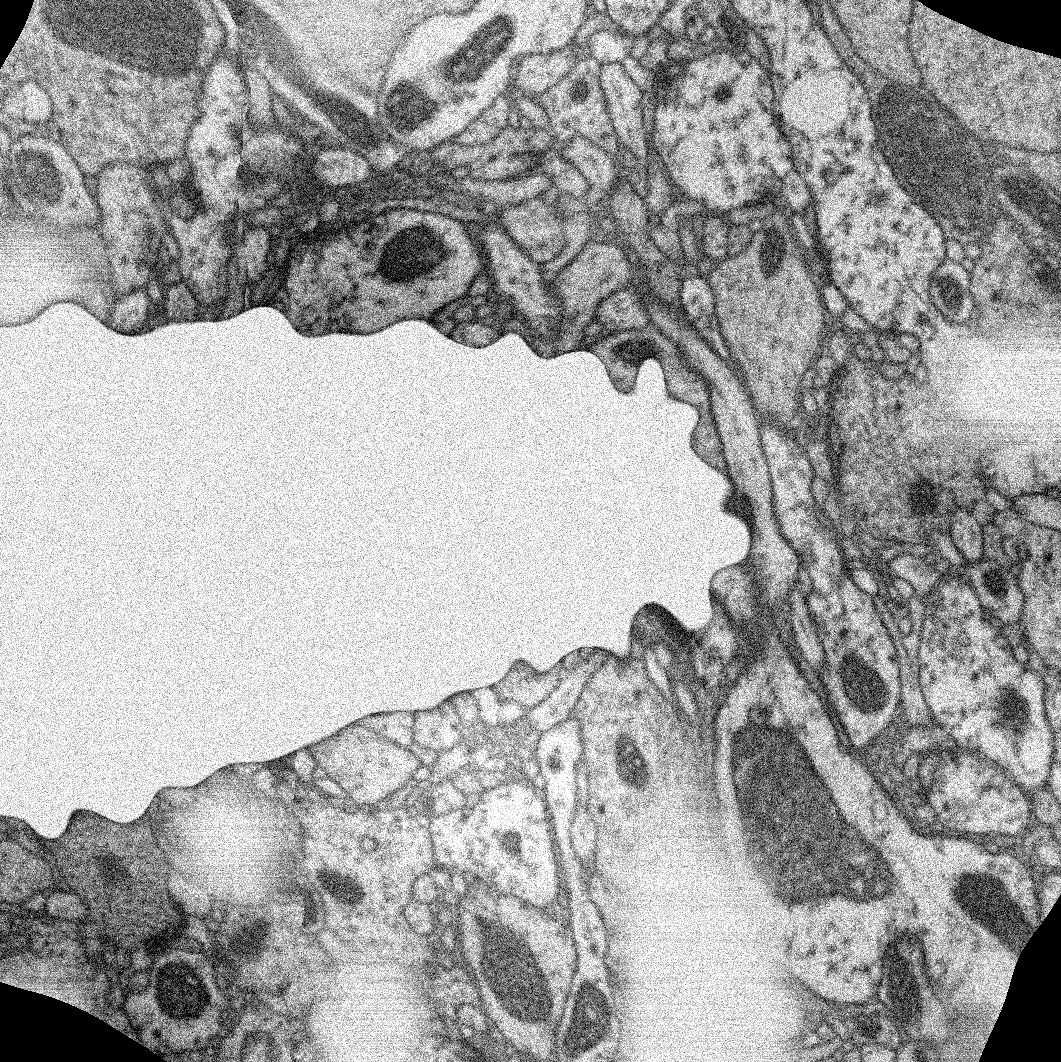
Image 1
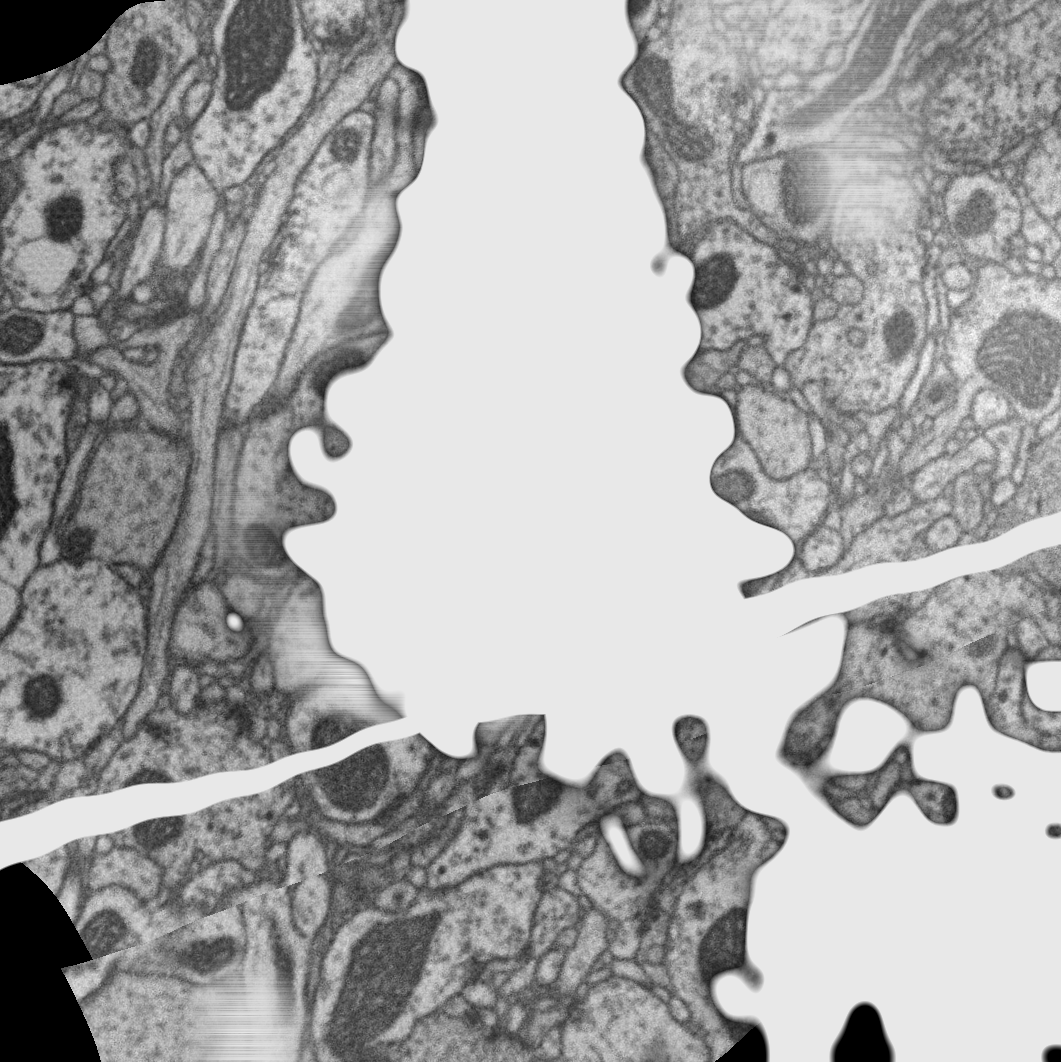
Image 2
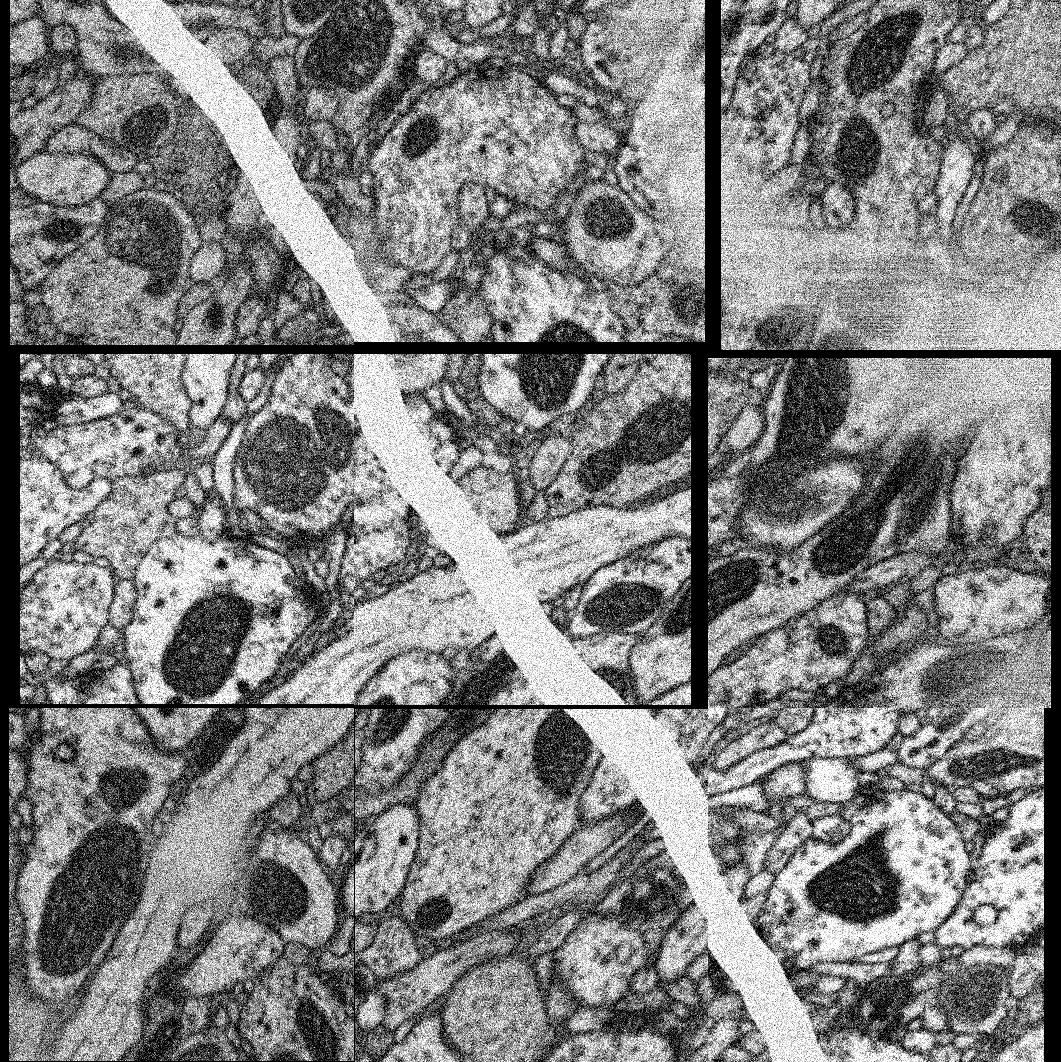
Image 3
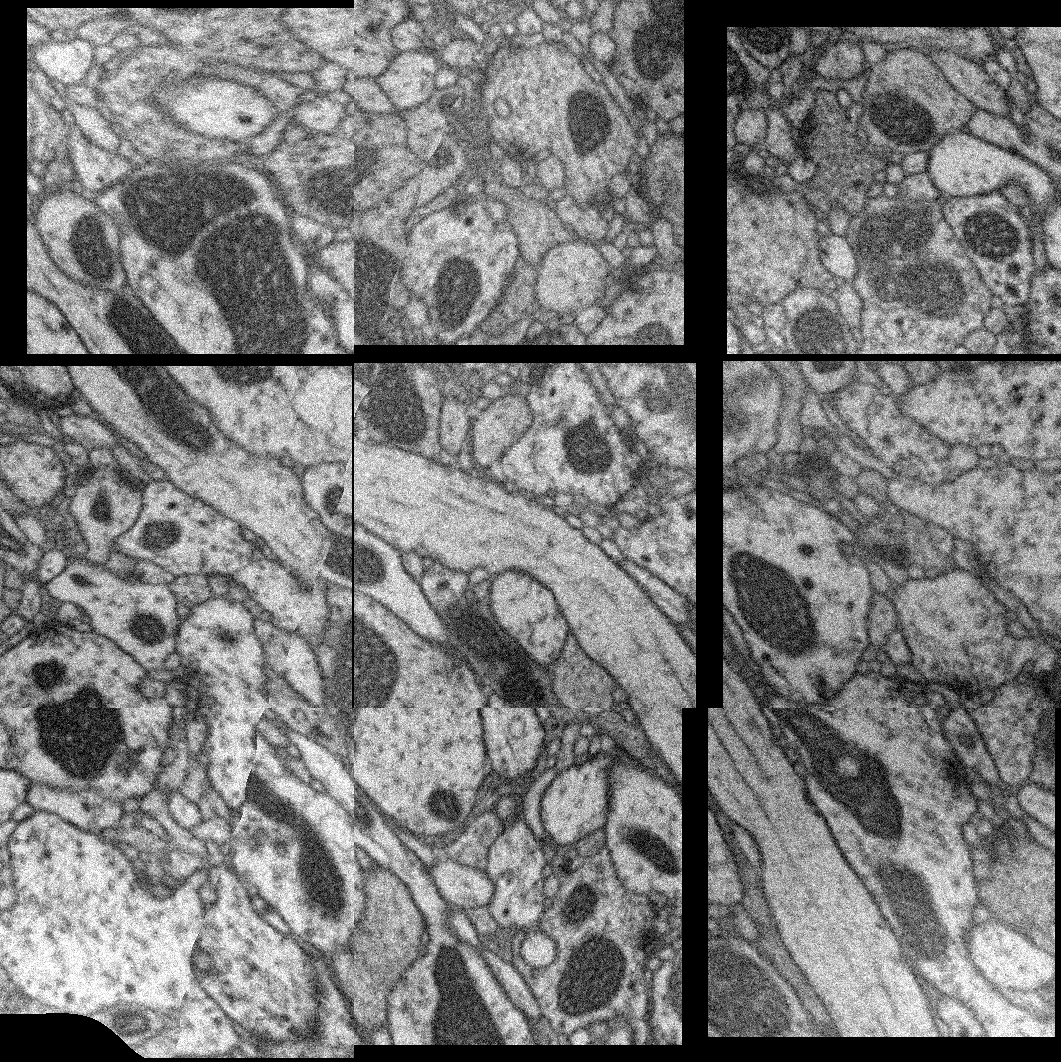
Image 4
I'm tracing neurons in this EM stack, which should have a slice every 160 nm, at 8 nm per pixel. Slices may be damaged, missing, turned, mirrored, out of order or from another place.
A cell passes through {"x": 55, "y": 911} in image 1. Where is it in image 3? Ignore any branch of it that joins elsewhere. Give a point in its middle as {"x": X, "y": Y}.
{"x": 221, "y": 49}

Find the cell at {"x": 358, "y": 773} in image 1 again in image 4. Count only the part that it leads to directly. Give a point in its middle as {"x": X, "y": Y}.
{"x": 570, "y": 278}

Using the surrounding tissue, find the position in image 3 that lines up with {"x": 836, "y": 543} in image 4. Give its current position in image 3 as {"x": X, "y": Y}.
{"x": 165, "y": 558}

